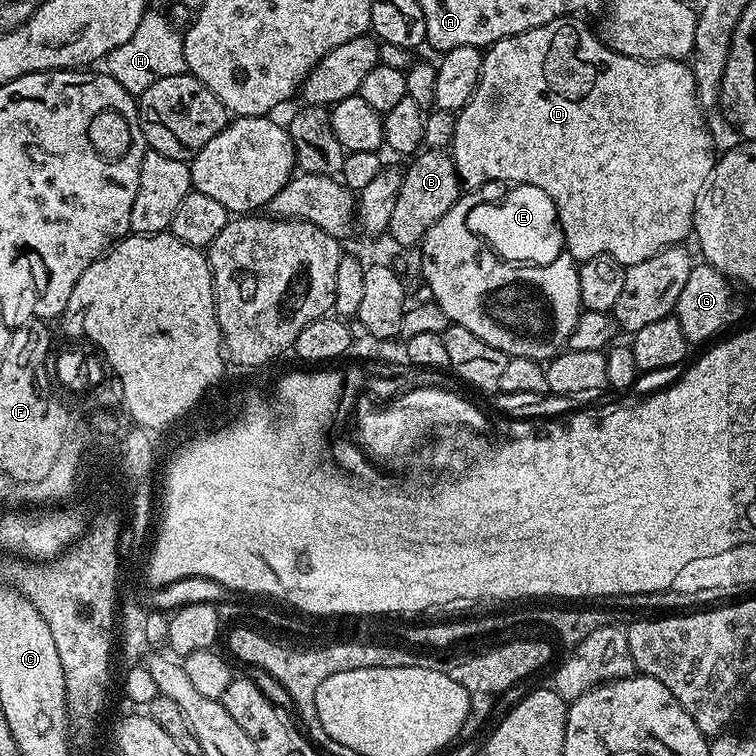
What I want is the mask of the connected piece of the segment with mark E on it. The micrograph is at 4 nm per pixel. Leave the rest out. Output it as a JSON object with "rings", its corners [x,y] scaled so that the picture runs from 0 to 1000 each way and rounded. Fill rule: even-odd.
{"rings":[[[679,245],[664,265],[640,266],[624,274],[618,302],[635,313],[661,343],[673,348],[728,351],[746,332],[746,306],[737,288],[731,263],[712,246]]]}

